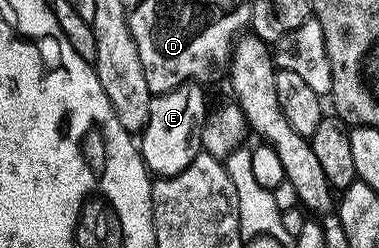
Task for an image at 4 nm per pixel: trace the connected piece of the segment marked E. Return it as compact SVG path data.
M183 82L178 88L153 97L148 123L138 138L140 155L153 175L169 178L185 170L196 159L198 150L194 139L199 135L206 117L204 90L199 82Z

